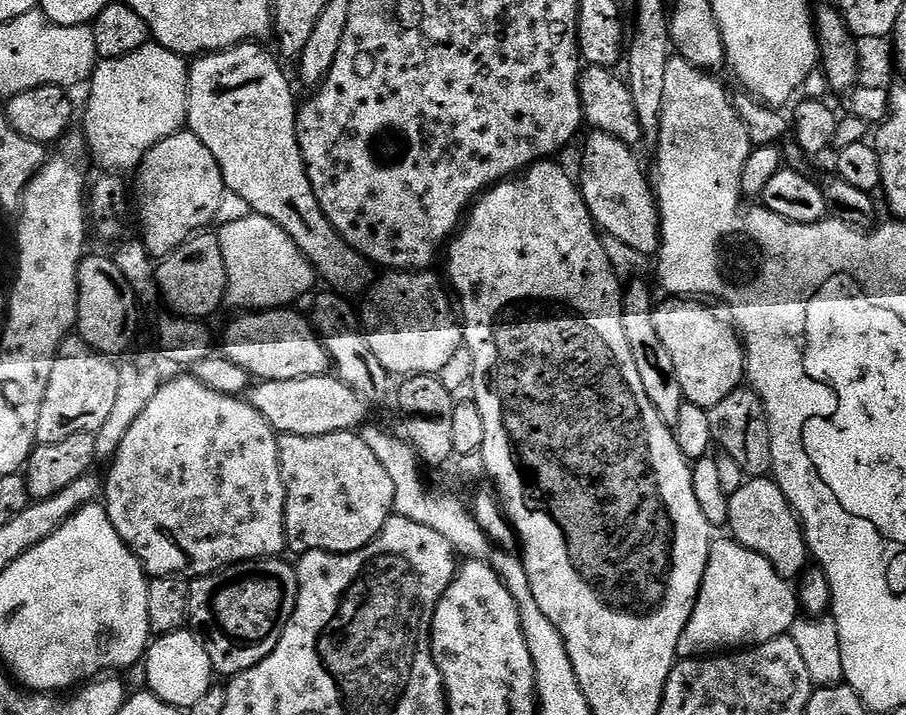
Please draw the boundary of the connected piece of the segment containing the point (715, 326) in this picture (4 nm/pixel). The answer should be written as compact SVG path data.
M664 298L661 304L659 301L655 305L654 311L658 334L662 334L662 342L674 357L678 382L682 382L682 394L687 403L713 408L745 383L744 341L732 319L731 308L700 298Z

